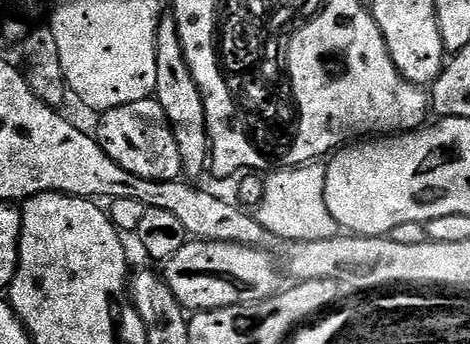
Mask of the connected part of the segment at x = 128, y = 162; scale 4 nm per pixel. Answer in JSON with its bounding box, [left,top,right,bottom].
[97,97,183,180]

